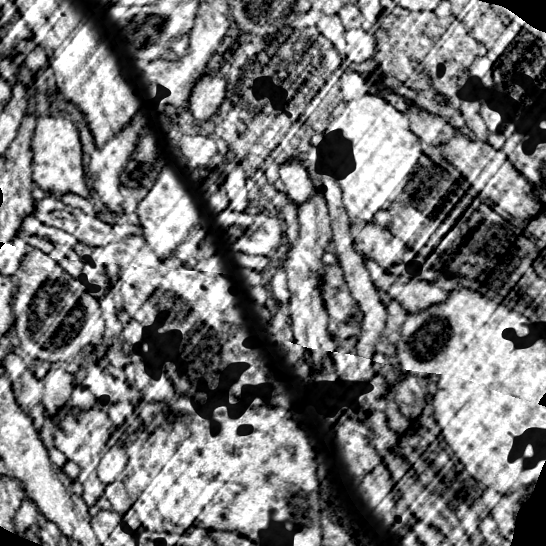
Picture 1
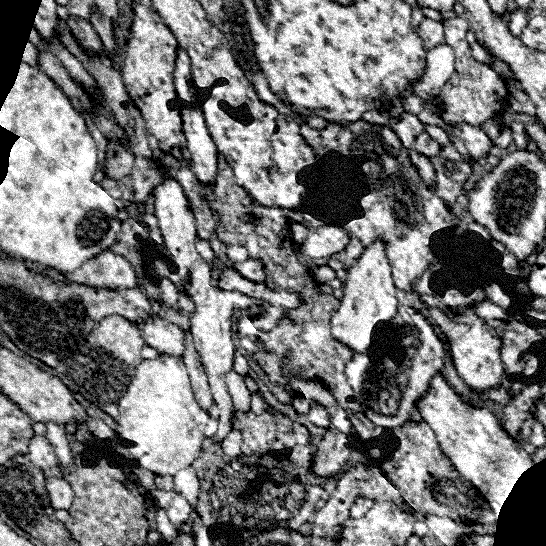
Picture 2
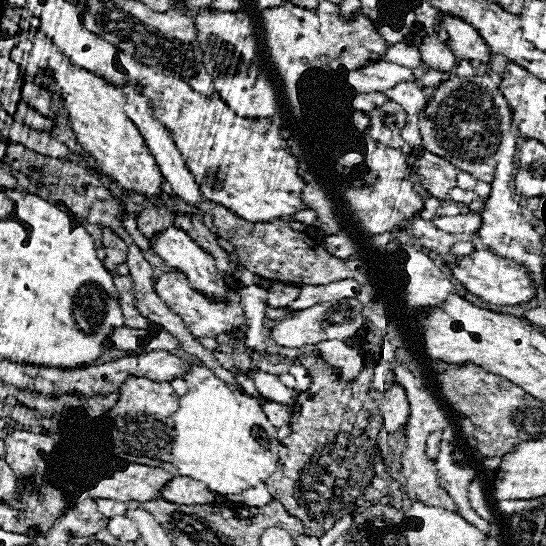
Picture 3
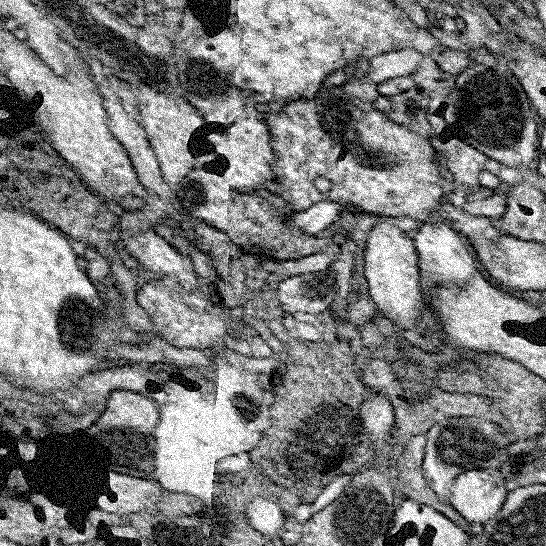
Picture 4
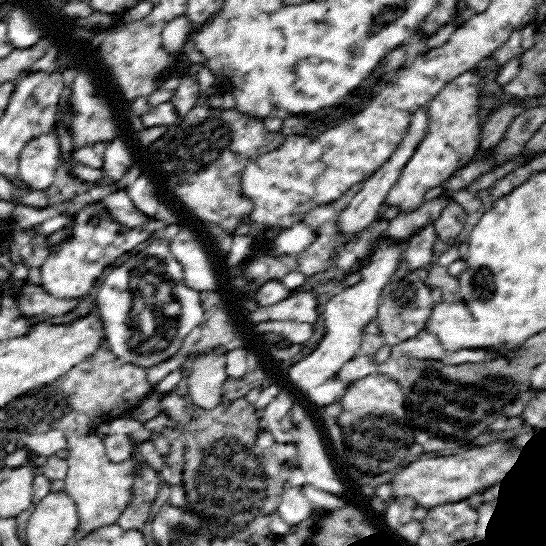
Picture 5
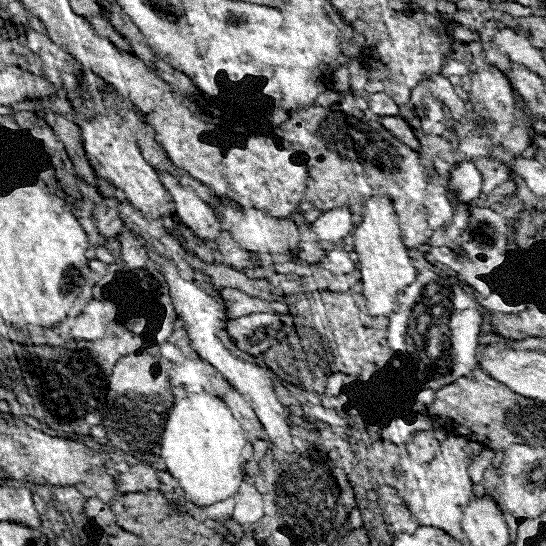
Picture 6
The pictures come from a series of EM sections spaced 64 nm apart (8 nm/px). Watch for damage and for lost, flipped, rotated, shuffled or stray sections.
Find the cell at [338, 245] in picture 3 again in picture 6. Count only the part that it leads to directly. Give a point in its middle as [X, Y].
[333, 224]

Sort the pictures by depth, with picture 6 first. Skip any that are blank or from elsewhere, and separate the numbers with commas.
6, 5, 2, 1, 3, 4

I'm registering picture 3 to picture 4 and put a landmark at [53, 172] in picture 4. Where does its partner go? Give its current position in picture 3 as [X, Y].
[70, 160]

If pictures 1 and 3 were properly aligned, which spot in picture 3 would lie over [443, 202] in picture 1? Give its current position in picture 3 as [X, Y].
[132, 428]

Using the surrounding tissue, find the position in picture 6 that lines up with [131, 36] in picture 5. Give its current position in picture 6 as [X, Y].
[409, 24]

